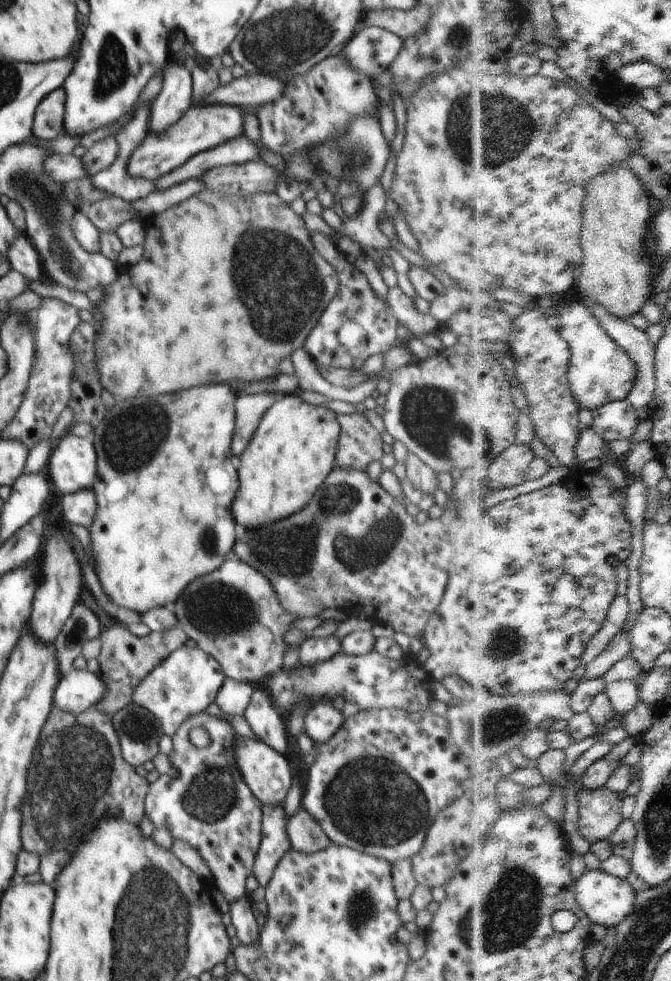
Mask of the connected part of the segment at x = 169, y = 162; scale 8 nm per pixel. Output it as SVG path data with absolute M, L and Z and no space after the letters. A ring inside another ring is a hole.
M192 105L174 125L158 133L149 133L144 138L129 157L126 173L131 178L144 178L154 184L154 181L182 167L192 156L244 134L244 111L254 113L254 107Z

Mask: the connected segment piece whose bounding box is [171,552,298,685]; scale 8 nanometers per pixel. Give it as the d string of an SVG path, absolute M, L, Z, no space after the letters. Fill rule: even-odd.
M232 552L220 568L190 582L171 607L179 628L188 638L194 639L205 654L212 656L220 664L227 678L259 685L282 670L283 655L287 648L283 635L298 618L285 612L270 582L258 570L241 562Z

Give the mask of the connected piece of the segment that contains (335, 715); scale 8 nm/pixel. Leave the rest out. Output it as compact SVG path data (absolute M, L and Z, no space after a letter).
M318 702L308 710L304 730L314 743L327 742L344 723L343 712L333 704Z

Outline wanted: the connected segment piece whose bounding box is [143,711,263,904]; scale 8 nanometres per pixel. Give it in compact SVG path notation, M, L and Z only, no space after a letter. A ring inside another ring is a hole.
M206 711L191 715L184 720L179 730L172 736L174 746L168 756L172 770L168 774L160 775L156 782L149 784L143 813L152 821L154 829L168 830L172 839L182 840L198 850L198 854L204 859L212 873L216 889L230 904L248 896L245 884L248 877L253 874L253 862L261 844L261 819L263 816L262 804L247 788L239 768L236 766L233 757L233 742L236 736L240 735L236 734L230 722ZM197 726L205 728L210 735L210 744L206 748L198 749L190 743L190 729Z

